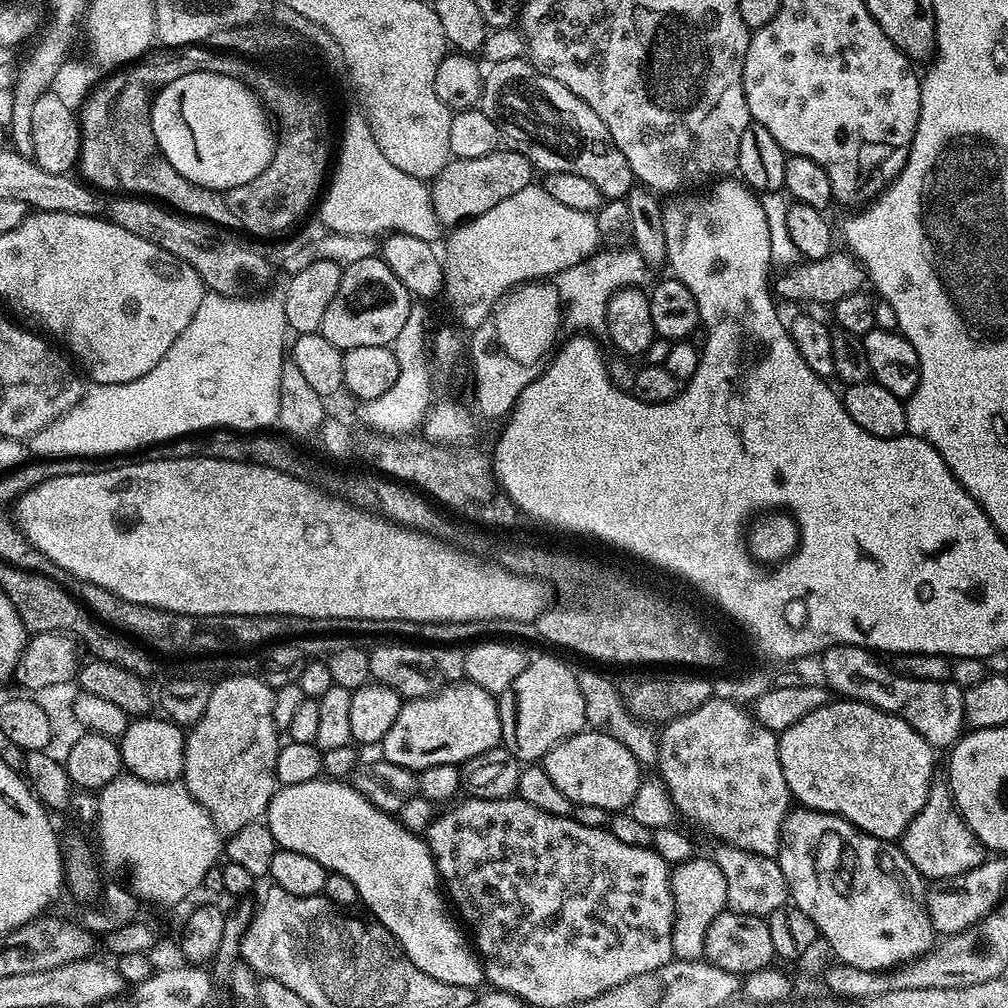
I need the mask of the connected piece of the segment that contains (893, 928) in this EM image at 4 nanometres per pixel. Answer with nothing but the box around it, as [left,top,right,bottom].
[778,806,938,972]

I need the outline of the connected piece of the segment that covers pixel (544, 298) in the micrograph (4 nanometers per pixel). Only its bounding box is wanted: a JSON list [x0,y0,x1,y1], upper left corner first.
[494,280,566,365]

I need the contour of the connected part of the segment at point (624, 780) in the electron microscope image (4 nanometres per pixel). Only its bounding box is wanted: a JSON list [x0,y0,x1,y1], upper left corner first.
[542,730,642,814]

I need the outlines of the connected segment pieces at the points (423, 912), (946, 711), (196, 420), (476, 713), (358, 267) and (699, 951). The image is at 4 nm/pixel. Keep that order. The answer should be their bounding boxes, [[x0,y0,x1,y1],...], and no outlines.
[[266,778,485,990],[821,644,966,750],[26,290,289,458],[382,683,501,770],[320,255,414,350],[671,854,728,960]]

